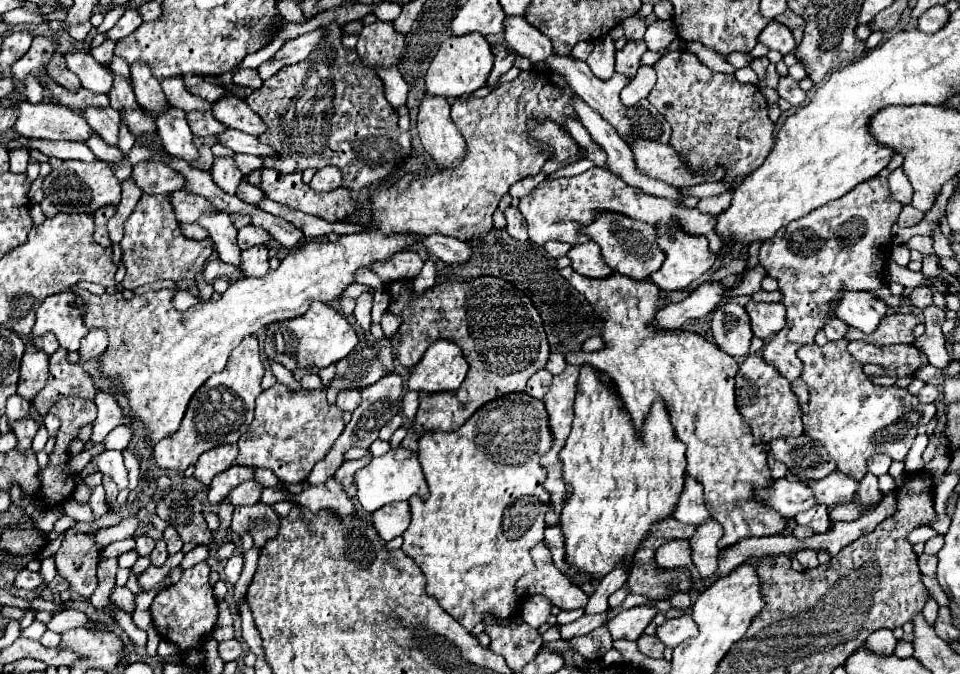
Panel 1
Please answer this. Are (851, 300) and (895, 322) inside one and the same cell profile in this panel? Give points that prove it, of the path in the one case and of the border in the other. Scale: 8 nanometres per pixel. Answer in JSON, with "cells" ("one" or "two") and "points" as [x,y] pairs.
{"cells":"two","points":[[849,326],[855,327],[857,330],[863,331],[864,333],[872,333],[872,331],[876,330],[876,327],[879,327],[880,321],[887,315]]}

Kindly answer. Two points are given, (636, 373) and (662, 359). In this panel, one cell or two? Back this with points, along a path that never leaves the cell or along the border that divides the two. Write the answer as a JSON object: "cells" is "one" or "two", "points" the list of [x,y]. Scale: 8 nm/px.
{"cells":"one","points":[[649,364]]}

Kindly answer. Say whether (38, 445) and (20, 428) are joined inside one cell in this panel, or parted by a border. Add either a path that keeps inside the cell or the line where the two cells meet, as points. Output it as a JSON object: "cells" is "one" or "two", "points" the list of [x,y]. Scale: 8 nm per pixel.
{"cells":"two","points":[[32,450],[33,439],[36,433],[39,431],[38,429],[41,425]]}

